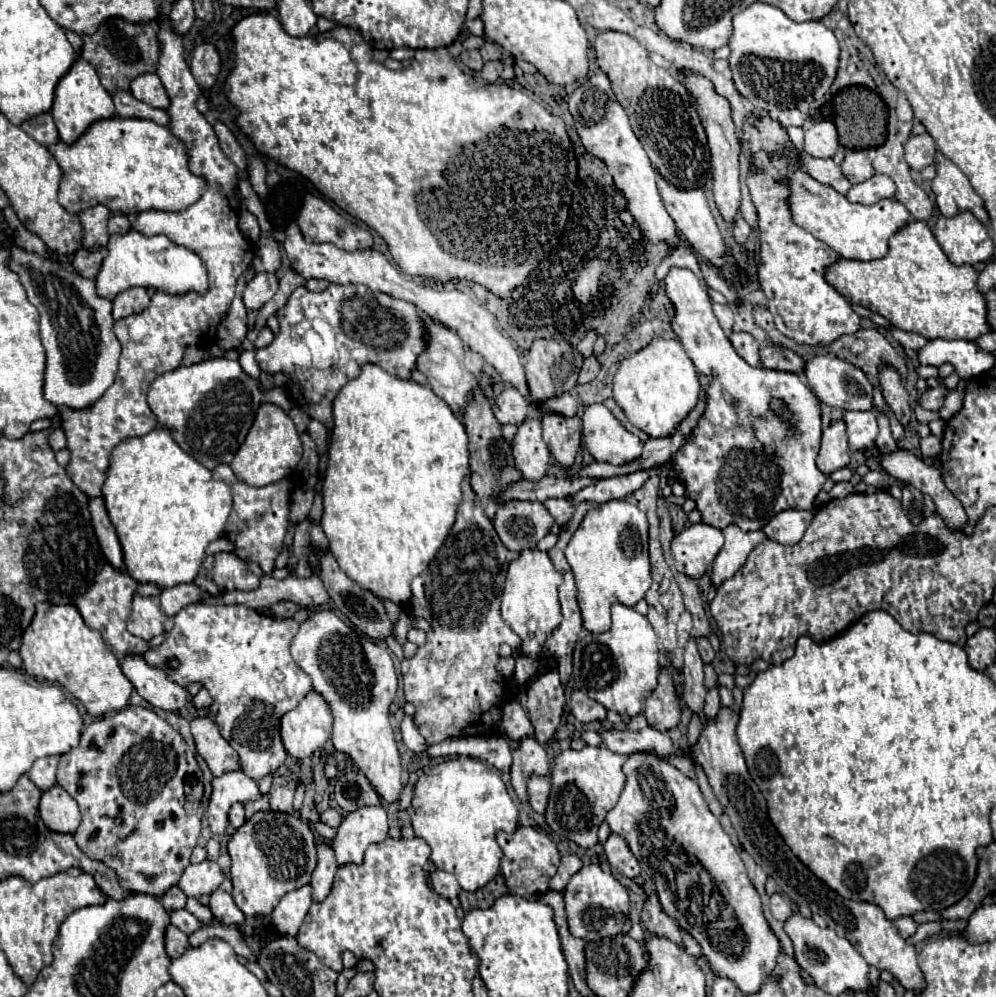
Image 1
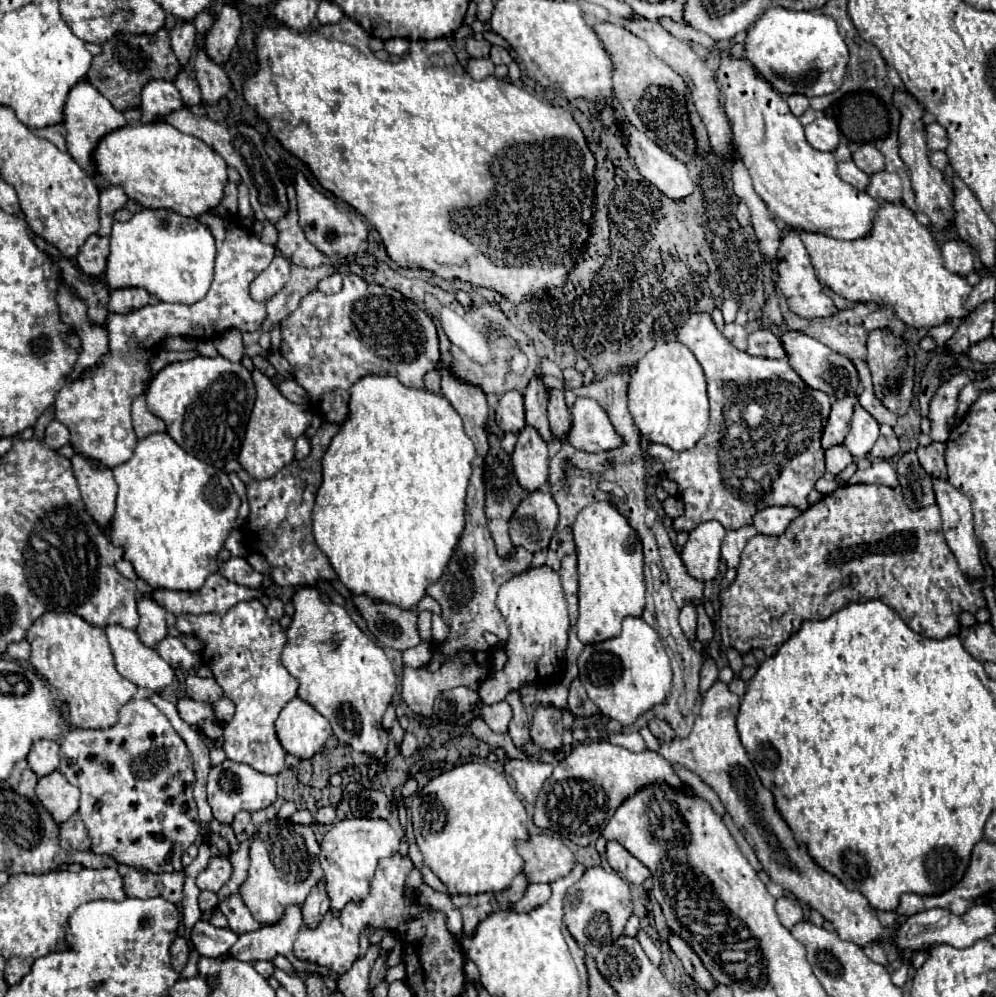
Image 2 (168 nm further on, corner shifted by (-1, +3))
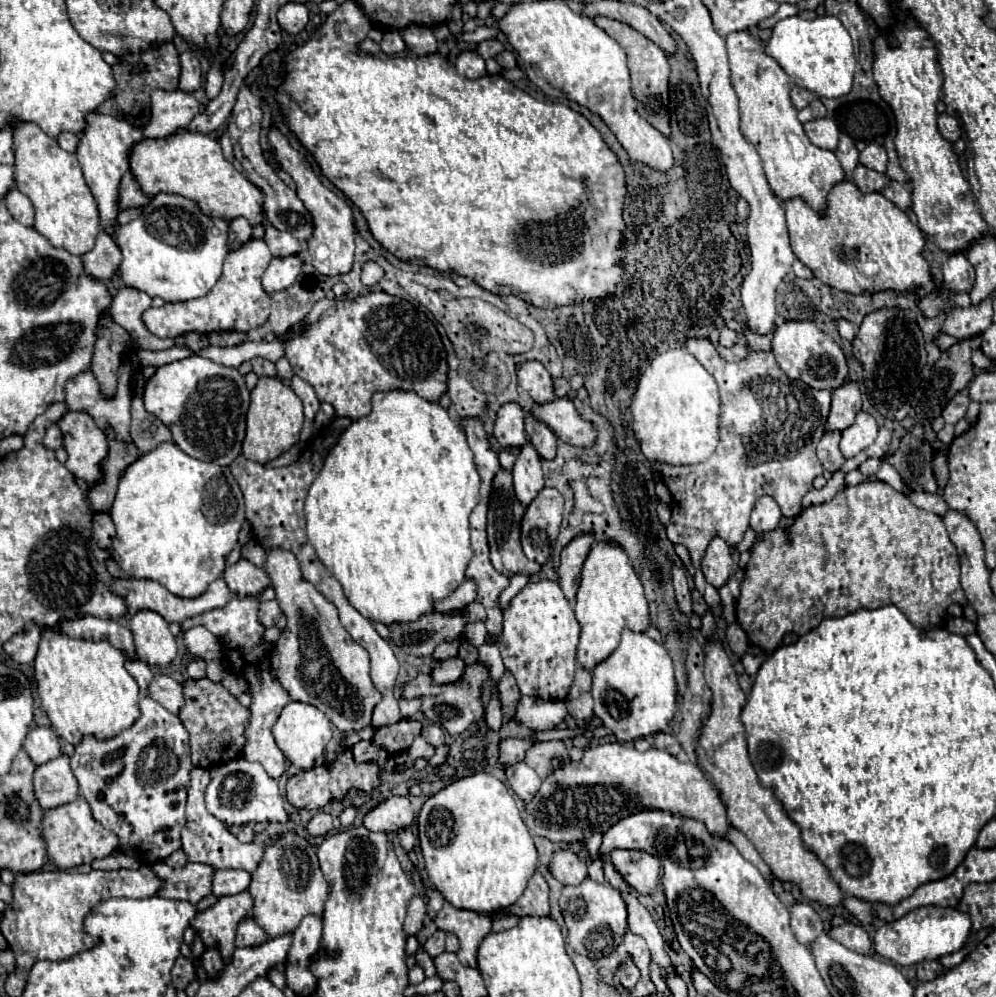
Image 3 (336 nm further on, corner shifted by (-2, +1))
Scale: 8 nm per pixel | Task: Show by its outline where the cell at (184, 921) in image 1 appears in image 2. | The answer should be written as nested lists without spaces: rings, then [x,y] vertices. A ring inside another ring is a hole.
[[[198,921],[192,929],[192,943],[202,957],[220,957],[236,943],[236,935],[230,929],[218,929],[208,921]]]

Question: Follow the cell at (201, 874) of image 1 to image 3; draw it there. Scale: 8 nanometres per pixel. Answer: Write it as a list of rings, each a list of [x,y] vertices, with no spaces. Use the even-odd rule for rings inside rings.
[[[215,869],[213,873],[213,895],[215,897],[225,897],[225,895],[235,895],[241,893],[249,887],[251,875],[247,871],[239,869]]]

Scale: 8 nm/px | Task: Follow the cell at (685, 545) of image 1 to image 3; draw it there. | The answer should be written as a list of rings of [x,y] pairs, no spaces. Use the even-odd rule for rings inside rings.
[[[715,535],[711,539],[711,543],[705,549],[705,555],[701,559],[701,571],[707,579],[709,585],[713,587],[721,587],[731,573],[731,547],[725,543],[725,539],[721,539],[719,535]]]

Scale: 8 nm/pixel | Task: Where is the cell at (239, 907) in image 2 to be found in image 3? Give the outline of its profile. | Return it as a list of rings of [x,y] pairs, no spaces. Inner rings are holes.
[[[245,917],[237,927],[237,939],[235,939],[237,947],[255,947],[265,941],[267,941],[267,933],[251,917]]]

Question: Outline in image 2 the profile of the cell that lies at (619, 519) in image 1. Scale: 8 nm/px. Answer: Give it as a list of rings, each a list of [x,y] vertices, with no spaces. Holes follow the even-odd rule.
[[[608,501],[592,503],[580,511],[574,523],[574,541],[580,575],[580,615],[576,635],[584,645],[600,643],[620,635],[624,617],[640,617],[644,611],[644,559],[636,531]]]

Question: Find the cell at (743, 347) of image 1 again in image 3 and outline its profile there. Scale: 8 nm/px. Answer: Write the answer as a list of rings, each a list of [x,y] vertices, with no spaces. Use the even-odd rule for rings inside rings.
[[[723,327],[723,329],[721,329],[719,345],[723,345],[723,347],[733,347],[733,345],[735,345],[735,343],[739,343],[739,341],[741,341],[741,335],[739,335],[737,331],[727,329],[727,327]]]

